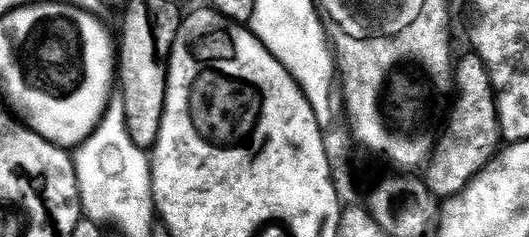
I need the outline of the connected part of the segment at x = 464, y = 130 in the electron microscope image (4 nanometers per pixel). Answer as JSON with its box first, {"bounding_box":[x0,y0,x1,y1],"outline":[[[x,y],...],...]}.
{"bounding_box":[425,50,501,201],"outline":[[[471,50],[468,51],[468,56],[463,56],[460,60],[458,57],[453,64],[453,103],[450,105],[445,127],[431,153],[430,160],[435,168],[428,164],[425,168],[428,190],[440,201],[448,200],[450,196],[458,194],[500,151],[501,133],[499,111],[495,105],[495,88],[491,85],[491,76],[485,62]]]}

